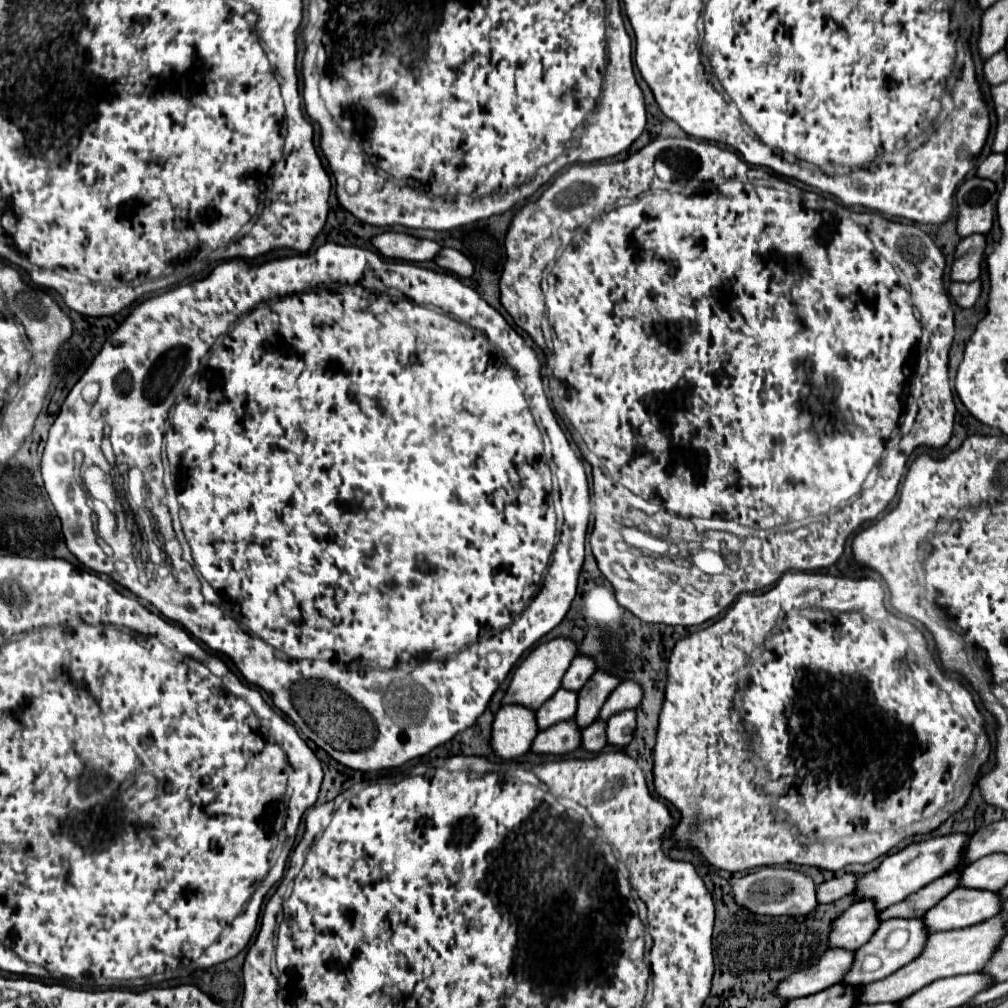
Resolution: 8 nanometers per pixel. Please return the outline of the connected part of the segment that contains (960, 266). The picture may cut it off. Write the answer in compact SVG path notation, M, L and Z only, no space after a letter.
M972 234L968 238L962 238L956 246L954 262L952 262L952 280L958 282L972 282L980 278L982 270L982 256L986 248L986 236L984 234Z

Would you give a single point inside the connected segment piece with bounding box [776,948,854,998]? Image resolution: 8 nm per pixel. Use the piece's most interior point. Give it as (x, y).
(836, 963)

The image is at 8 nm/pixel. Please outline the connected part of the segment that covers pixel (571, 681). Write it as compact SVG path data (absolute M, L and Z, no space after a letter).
M578 654L578 656L572 660L568 672L564 674L564 684L562 684L562 688L580 690L580 688L586 684L586 680L594 674L594 670L596 670L596 660L594 660L592 656L588 656L588 654Z

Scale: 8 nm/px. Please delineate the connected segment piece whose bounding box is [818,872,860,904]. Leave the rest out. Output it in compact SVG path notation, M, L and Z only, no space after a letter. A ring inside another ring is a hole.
M848 872L848 874L842 874L840 878L836 876L836 878L820 884L818 886L818 900L820 900L820 904L828 904L828 902L834 902L834 900L838 900L838 898L842 898L846 894L852 894L852 890L856 888L858 876L860 874Z

